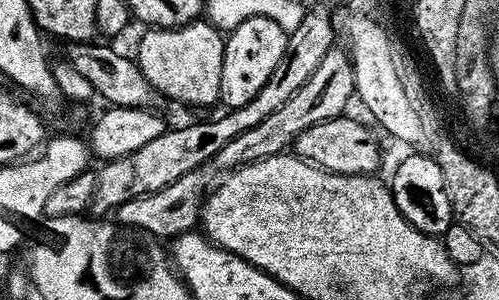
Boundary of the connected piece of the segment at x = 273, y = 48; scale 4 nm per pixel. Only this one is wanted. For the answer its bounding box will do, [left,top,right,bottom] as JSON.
[221,17,287,109]

